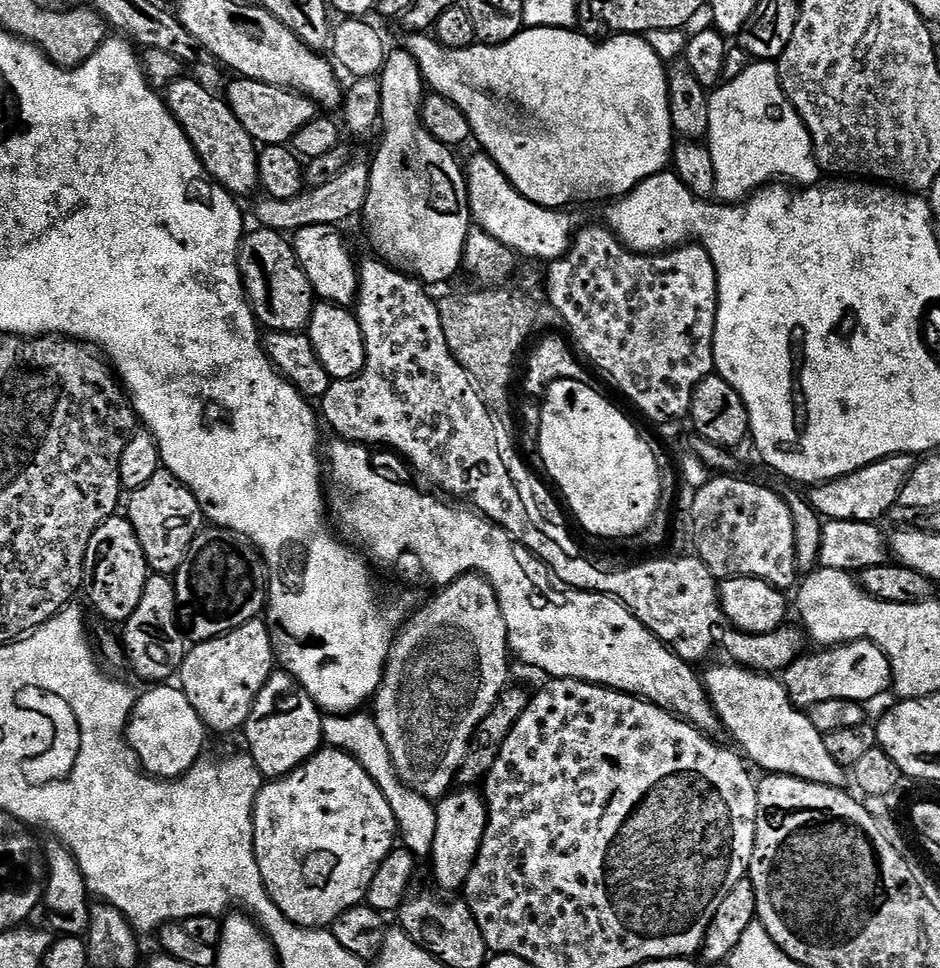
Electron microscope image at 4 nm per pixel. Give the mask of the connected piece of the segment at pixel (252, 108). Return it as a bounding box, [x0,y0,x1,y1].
[226,79,318,145]

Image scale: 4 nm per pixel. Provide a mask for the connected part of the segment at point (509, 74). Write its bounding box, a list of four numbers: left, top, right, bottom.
[406,27,674,210]

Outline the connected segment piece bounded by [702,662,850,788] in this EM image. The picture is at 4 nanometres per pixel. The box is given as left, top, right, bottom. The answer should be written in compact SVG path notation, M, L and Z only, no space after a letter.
M723 663L703 673L704 689L708 691L723 731L736 739L735 747L749 761L754 760L768 774L793 776L831 788L844 788L849 783L846 769L830 758L824 733L814 730L814 722L810 722L807 711L797 708L788 697L783 679L766 672L755 672L741 664Z

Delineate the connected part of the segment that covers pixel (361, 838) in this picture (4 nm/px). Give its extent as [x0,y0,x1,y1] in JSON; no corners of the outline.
[254,747,397,929]

